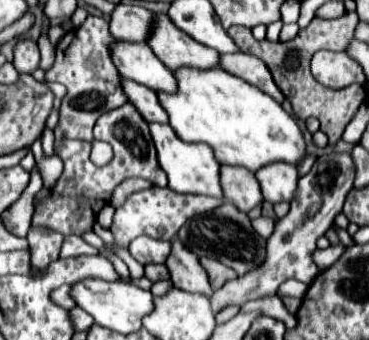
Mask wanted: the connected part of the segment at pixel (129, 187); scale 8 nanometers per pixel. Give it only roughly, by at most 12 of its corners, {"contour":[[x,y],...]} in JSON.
{"contour":[[127,179],[115,189],[111,205],[121,207],[129,195],[153,187],[151,181]]}

